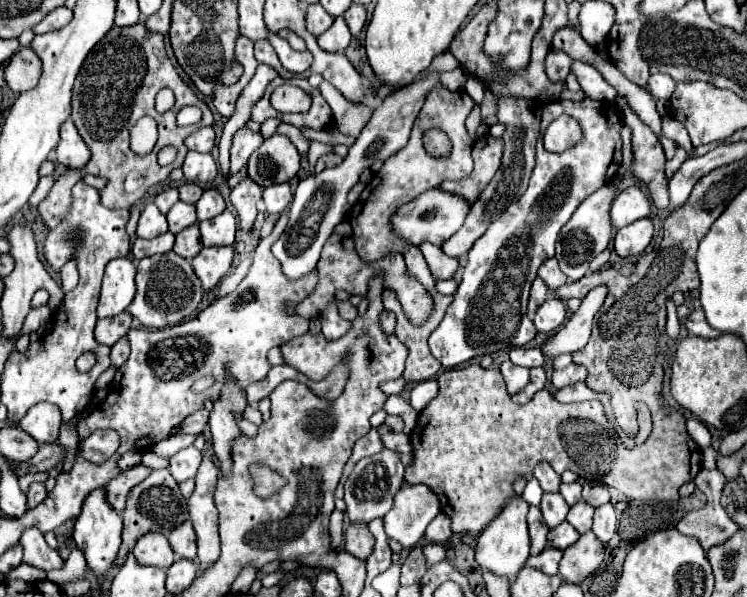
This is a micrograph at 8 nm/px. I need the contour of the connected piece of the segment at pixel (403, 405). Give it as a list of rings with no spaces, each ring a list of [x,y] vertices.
[[[391,395],[383,407],[389,415],[399,415],[403,419],[404,433],[409,435],[415,429],[417,423],[417,411],[401,397],[401,395]]]

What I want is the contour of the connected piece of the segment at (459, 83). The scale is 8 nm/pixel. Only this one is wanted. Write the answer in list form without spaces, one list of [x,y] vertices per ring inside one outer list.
[[[457,67],[453,71],[447,71],[447,73],[445,71],[441,73],[441,85],[447,87],[447,89],[451,89],[451,91],[463,89],[465,83],[467,83],[467,73],[461,67]]]

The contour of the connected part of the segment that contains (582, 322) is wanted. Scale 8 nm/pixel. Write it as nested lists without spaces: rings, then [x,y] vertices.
[[[607,287],[591,289],[587,297],[581,299],[581,307],[571,315],[571,319],[541,345],[543,355],[547,359],[555,359],[563,353],[575,353],[583,349],[591,335],[593,317],[597,309],[603,305],[605,297],[607,297]]]

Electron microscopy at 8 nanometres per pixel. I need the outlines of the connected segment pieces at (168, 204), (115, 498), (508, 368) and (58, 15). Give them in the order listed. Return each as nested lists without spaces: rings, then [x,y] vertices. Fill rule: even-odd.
[[[175,187],[163,191],[163,193],[159,193],[159,195],[155,197],[155,205],[161,209],[161,213],[167,213],[177,201],[179,201],[179,191],[177,191]]]
[[[143,463],[119,473],[115,479],[111,479],[111,483],[107,485],[107,497],[109,497],[109,503],[113,505],[115,511],[123,511],[125,507],[125,497],[129,493],[131,487],[135,487],[137,483],[141,483],[153,469],[151,467],[145,467]]]
[[[503,361],[503,363],[501,363],[501,373],[503,373],[503,377],[505,377],[509,395],[513,395],[515,391],[521,391],[521,389],[529,383],[529,369],[517,367],[517,365],[513,365],[511,361]]]
[[[57,7],[55,11],[47,13],[41,23],[37,23],[37,25],[33,27],[33,33],[39,35],[39,33],[53,31],[53,29],[61,29],[61,27],[67,25],[69,21],[71,21],[71,9],[67,9],[67,7]]]

